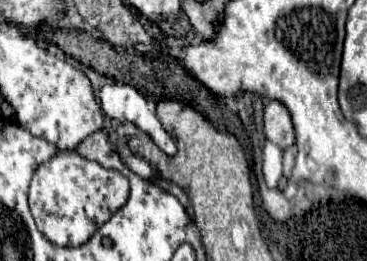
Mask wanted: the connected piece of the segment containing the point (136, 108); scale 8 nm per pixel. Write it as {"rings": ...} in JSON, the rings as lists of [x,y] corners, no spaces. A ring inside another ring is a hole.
{"rings":[[[114,82],[100,90],[100,102],[108,118],[118,122],[132,122],[136,128],[146,132],[168,158],[176,154],[176,142],[158,122],[156,110],[152,112],[150,102],[136,88],[122,82]]]}

